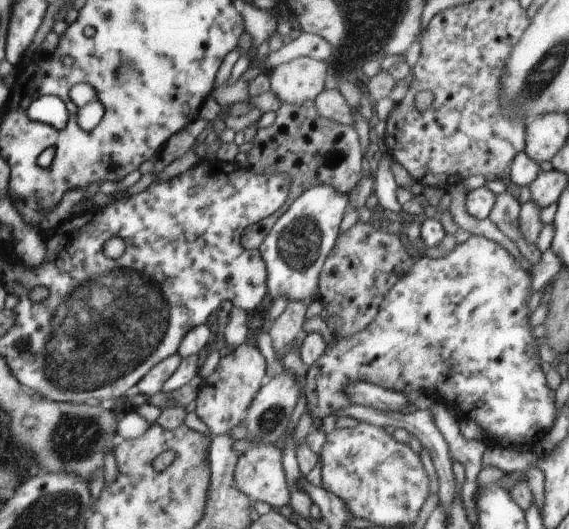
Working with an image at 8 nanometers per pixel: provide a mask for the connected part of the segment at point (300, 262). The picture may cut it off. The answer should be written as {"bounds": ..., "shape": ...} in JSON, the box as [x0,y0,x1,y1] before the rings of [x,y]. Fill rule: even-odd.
{"bounds":[259,183,346,302],"shape":[[[322,183],[307,189],[274,222],[272,231],[259,247],[268,267],[269,294],[273,301],[286,297],[289,302],[318,299],[325,261],[340,233],[340,221],[346,211],[346,197],[337,188]]]}

